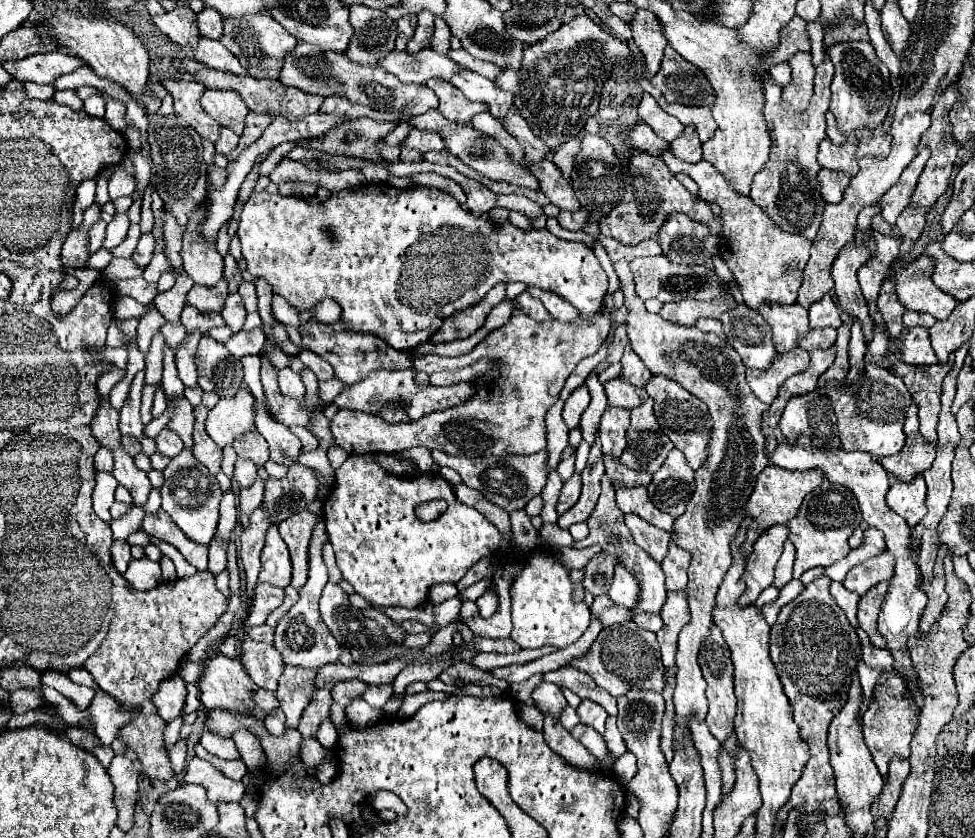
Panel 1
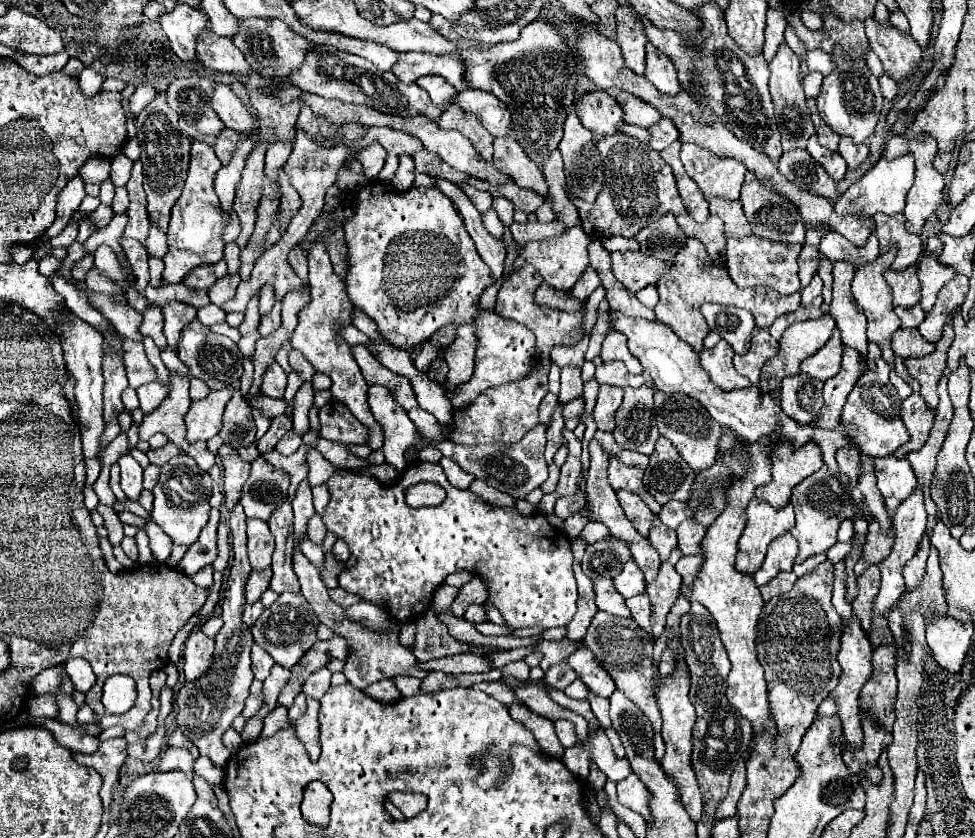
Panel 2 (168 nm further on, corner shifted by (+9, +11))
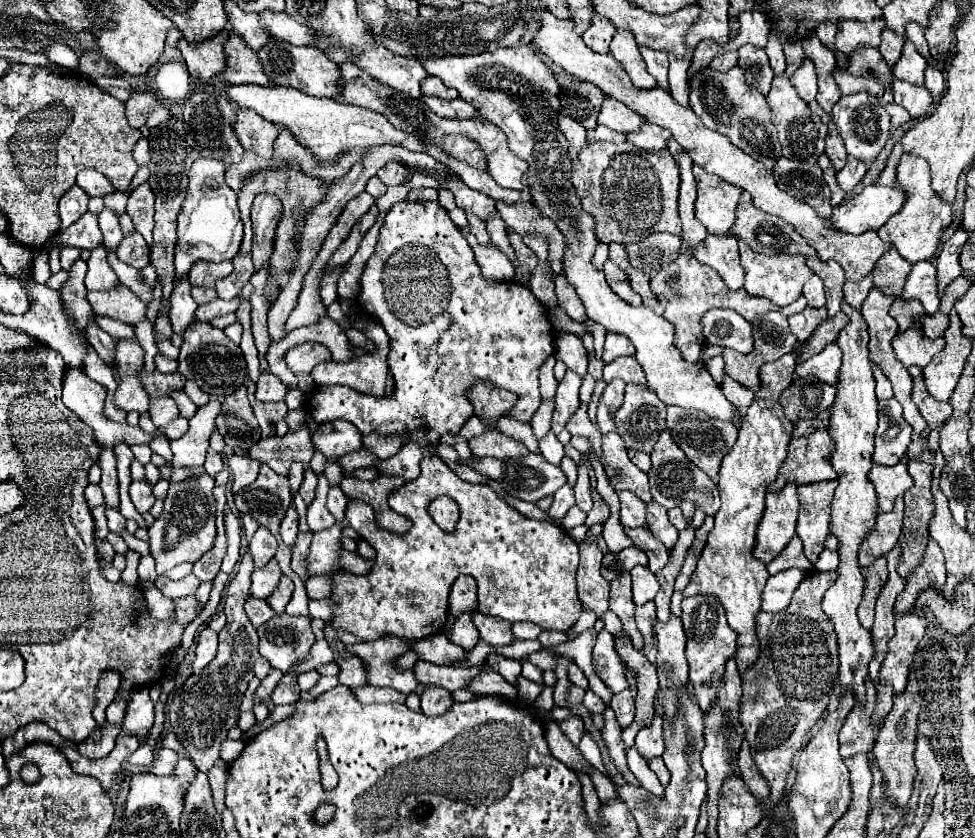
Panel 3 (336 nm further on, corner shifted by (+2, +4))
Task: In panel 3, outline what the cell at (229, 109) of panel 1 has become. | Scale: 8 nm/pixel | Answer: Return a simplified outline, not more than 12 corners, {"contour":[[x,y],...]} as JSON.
{"contour":[[239,111],[237,137],[245,151],[271,159],[277,125]]}

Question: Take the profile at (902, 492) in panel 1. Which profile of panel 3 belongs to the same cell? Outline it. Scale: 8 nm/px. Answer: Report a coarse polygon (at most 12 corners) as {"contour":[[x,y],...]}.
{"contour":[[905,463],[875,465],[869,479],[881,511],[891,511],[895,497],[913,487]]}

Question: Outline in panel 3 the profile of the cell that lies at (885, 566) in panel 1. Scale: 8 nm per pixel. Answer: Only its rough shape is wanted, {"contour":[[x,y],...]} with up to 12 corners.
{"contour":[[903,499],[877,513],[873,535],[861,543],[859,563],[871,565],[901,537]]}

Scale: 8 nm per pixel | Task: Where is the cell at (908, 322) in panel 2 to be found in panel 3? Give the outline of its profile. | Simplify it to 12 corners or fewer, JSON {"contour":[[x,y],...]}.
{"contour":[[895,299],[889,315],[905,331],[923,315],[917,299]]}

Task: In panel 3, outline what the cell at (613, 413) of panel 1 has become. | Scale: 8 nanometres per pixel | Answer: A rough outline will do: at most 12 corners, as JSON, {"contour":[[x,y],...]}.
{"contour":[[613,379],[599,399],[597,427],[615,431],[613,415],[623,403],[625,383]]}

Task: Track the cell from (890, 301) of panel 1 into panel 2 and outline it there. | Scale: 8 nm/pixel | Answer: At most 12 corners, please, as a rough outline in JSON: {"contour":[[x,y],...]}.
{"contour":[[914,264],[904,272],[886,270],[894,306],[918,302],[918,278]]}

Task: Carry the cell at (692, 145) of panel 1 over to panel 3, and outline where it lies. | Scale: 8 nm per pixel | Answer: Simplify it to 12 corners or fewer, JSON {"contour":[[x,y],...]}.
{"contour":[[645,121],[641,131],[627,135],[639,149],[655,151],[667,145],[671,133]]}

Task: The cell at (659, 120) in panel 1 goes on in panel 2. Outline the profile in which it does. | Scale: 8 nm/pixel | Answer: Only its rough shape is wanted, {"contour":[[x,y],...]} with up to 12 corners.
{"contour":[[618,92],[626,124],[650,128],[662,114],[654,106]]}

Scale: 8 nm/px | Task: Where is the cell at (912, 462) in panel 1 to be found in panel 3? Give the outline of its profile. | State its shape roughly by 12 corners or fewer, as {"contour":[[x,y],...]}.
{"contour":[[909,367],[913,377],[913,403],[929,429],[941,427],[953,407],[929,395],[919,367]]}

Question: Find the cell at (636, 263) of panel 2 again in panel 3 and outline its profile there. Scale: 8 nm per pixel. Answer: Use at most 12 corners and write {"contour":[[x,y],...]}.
{"contour":[[605,261],[609,287],[629,305],[641,305],[623,269]]}

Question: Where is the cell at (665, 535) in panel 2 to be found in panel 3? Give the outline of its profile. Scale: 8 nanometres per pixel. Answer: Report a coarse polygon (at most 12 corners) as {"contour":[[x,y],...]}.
{"contour":[[647,503],[647,529],[665,543],[677,541],[667,509]]}

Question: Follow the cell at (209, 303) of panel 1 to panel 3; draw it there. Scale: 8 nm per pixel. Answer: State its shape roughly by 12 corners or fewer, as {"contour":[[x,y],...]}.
{"contour":[[195,263],[193,287],[215,287],[233,271],[233,263]]}

